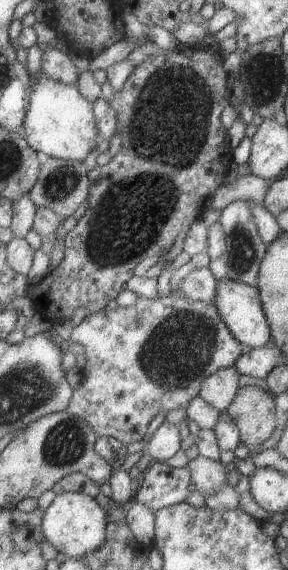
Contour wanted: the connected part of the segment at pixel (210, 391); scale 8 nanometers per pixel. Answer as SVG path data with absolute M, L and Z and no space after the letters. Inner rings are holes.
M232 366L218 369L203 378L198 394L220 412L225 410L238 390L239 373Z

